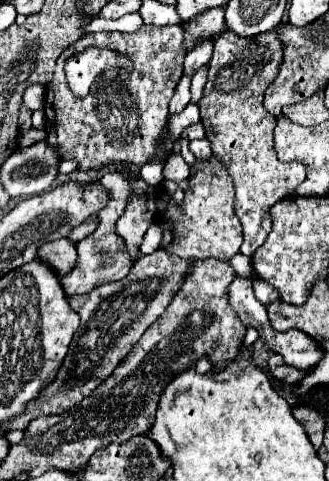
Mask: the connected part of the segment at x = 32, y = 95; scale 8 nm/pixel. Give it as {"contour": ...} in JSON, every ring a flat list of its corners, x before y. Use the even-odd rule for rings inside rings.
{"contour":[[40,85,28,87,24,93,24,107,28,107,30,111,36,111,42,105,44,105,44,87,40,87]]}

